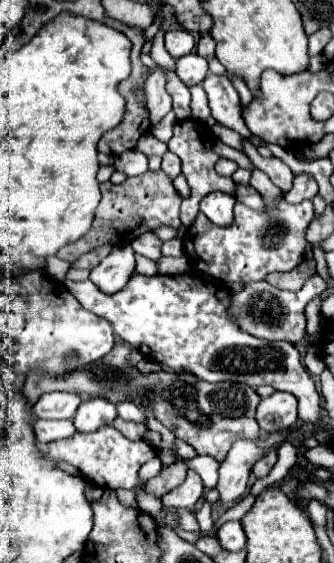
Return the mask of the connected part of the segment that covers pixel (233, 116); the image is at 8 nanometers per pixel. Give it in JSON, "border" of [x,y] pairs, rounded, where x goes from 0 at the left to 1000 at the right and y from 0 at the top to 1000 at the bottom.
{"border":[[[623,133],[611,140],[611,162],[623,169],[623,187],[647,218],[671,218],[671,226],[695,226],[695,233],[719,236],[725,247],[754,247],[754,236],[737,229],[731,211],[719,204],[719,172],[683,137]]]}

